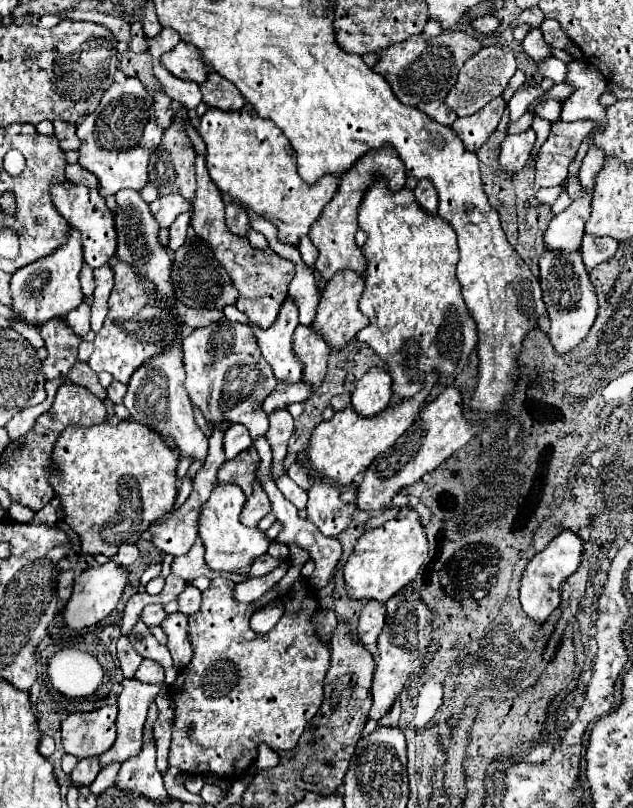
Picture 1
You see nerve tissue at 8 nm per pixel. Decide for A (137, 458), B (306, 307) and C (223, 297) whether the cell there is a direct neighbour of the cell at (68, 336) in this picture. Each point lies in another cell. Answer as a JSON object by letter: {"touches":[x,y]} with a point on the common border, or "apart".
{"A":"apart","B":"apart","C":"apart"}

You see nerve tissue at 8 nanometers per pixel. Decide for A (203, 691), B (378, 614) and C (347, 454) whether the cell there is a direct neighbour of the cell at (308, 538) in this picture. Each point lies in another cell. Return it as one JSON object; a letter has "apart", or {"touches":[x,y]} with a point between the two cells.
{"A":{"touches":[309,586]},"B":"apart","C":"apart"}

